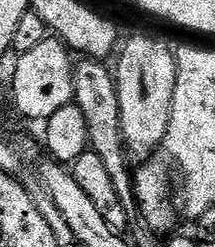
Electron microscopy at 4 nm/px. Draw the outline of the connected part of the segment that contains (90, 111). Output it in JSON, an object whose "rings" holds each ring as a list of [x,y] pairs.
{"rings":[[[83,59],[74,66],[73,87],[75,95],[73,104],[79,108],[81,115],[85,117],[87,128],[87,144],[90,152],[101,159],[105,165],[105,171],[109,173],[109,179],[113,181],[113,191],[117,193],[117,199],[121,201],[121,207],[128,215],[136,212],[135,203],[135,181],[131,167],[127,167],[128,150],[123,143],[123,132],[121,131],[121,115],[117,103],[117,91],[115,90],[115,79],[110,68],[107,69],[102,60]]]}

